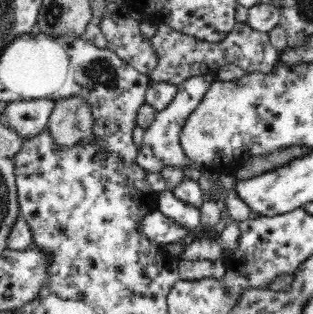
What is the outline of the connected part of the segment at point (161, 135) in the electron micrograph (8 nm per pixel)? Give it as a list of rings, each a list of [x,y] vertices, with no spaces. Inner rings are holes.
[[[212,76],[190,78],[186,80],[184,84],[178,86],[176,97],[168,107],[160,112],[156,111],[154,120],[148,124],[148,128],[144,131],[142,143],[136,145],[139,147],[137,147],[138,153],[135,162],[138,163],[142,169],[147,170],[148,173],[160,173],[160,170],[167,165],[176,168],[184,168],[185,166],[199,168],[199,165],[191,162],[182,151],[179,139],[180,131],[186,119],[198,108],[198,105],[202,102],[202,99],[204,99],[206,92],[212,84]]]

